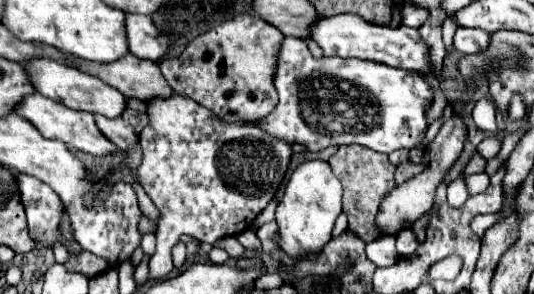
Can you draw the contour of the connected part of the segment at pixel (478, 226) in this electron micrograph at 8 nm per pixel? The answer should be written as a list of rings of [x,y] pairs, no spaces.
[[[497,213],[497,215],[477,215],[471,221],[471,229],[479,238],[482,238],[485,231],[497,223],[497,219],[501,219],[503,213]]]

